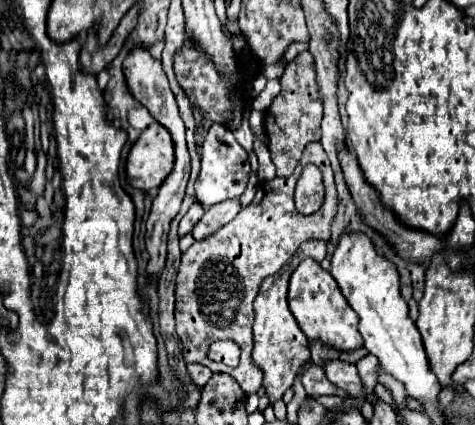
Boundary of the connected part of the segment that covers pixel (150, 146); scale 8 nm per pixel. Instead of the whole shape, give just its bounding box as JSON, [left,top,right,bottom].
[126,123,174,191]

